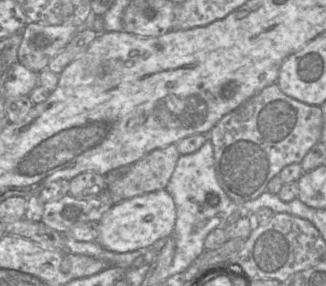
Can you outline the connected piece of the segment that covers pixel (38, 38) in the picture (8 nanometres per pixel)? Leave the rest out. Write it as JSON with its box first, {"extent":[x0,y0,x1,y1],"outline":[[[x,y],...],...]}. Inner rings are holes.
{"extent":[17,22,88,73],"outline":[[[29,22],[22,31],[17,61],[38,73],[46,69],[50,59],[63,50],[73,36],[84,28],[88,28],[88,23],[76,26]]]}

